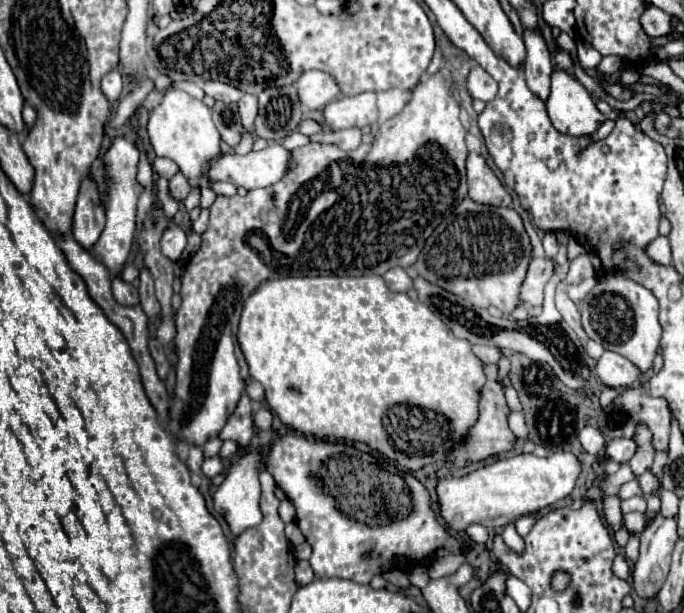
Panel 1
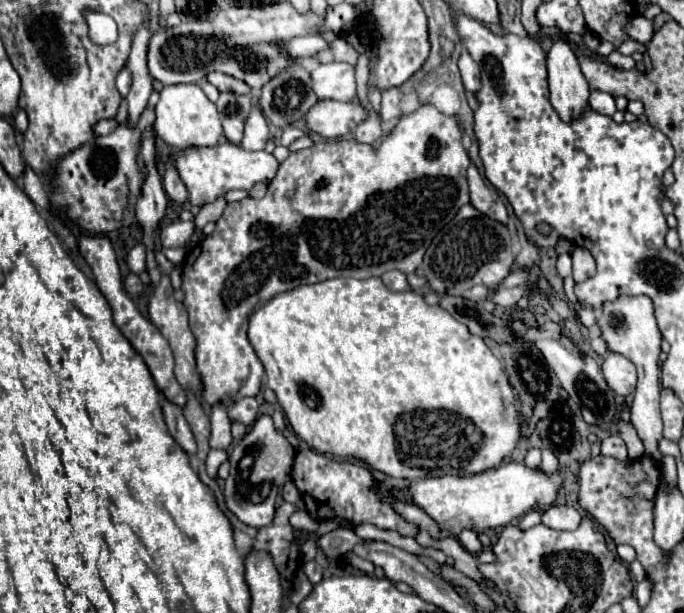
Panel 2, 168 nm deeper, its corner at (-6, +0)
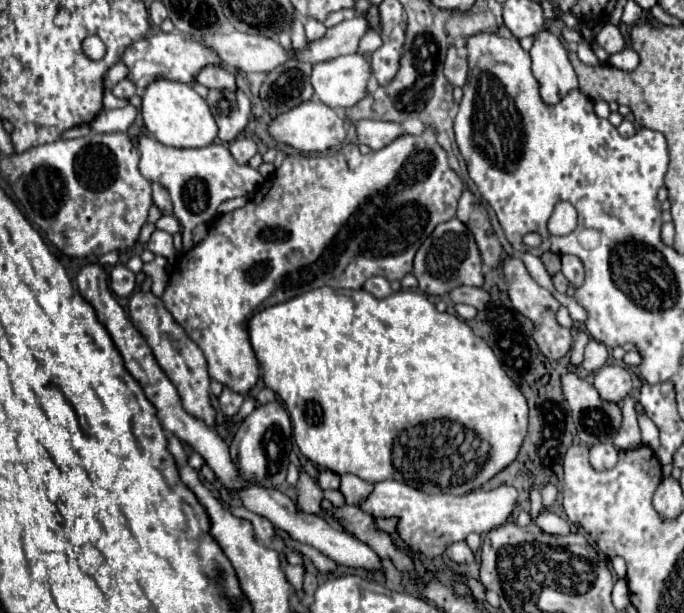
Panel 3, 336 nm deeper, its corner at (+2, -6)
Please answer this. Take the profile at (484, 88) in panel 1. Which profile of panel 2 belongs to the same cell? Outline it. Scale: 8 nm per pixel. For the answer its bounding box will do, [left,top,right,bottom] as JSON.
[458,50,480,94]

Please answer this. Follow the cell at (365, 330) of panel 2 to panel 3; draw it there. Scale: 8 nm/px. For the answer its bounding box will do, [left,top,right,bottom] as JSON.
[248,286,528,494]

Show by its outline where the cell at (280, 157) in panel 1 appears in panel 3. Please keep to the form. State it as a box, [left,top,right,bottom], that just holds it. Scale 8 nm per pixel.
[138,136,264,232]

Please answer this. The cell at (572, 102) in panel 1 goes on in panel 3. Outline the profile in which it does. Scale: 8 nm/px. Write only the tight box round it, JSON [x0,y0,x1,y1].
[530,32,578,104]

